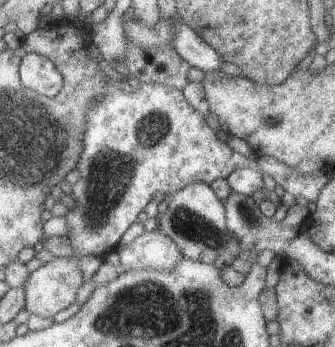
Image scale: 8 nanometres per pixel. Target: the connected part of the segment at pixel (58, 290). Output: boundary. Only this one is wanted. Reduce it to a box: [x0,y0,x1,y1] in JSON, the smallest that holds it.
[26,258,84,318]

